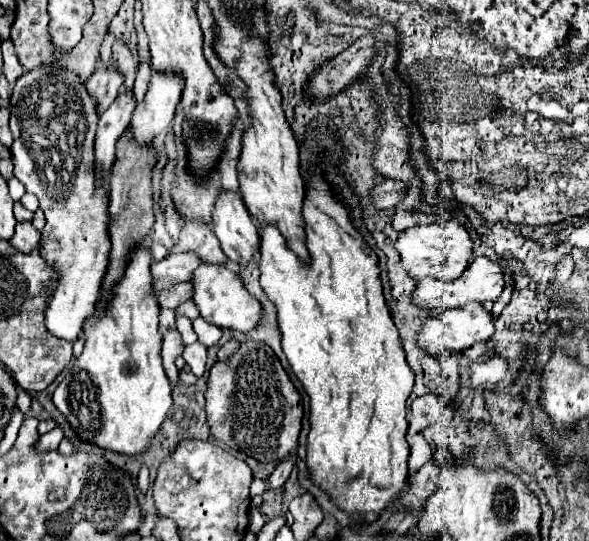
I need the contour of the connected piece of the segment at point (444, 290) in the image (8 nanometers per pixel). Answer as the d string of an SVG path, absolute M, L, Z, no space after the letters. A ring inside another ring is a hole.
M475 258L473 264L469 264L469 268L463 272L461 278L453 281L443 281L433 278L424 278L417 284L415 292L413 292L413 304L419 308L457 308L457 306L465 306L469 302L479 302L485 304L487 308L501 296L505 286L503 280L503 268L497 262L491 262L489 258Z

